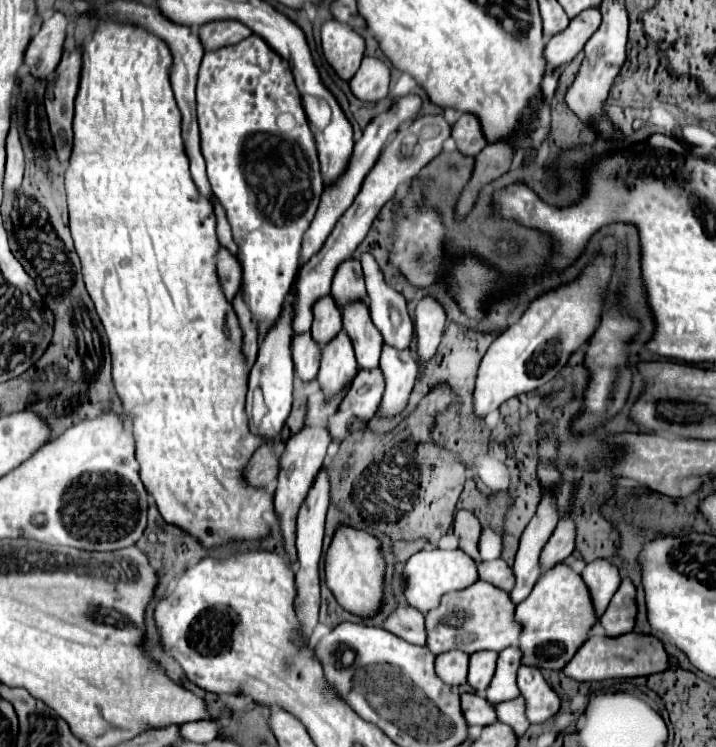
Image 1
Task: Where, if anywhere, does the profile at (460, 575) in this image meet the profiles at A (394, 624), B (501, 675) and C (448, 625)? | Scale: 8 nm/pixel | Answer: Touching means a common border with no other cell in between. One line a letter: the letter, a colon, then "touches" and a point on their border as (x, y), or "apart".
A: touches (413, 607)
B: apart
C: touches (447, 593)

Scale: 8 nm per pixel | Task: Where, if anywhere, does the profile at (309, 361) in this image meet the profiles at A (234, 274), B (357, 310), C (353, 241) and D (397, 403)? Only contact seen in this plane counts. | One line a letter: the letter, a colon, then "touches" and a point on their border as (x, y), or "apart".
A: apart
B: apart
C: touches (301, 333)
D: apart

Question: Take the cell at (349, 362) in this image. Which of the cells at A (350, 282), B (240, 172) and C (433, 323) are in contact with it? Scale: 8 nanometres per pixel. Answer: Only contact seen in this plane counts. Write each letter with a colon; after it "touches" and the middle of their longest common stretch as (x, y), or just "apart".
A: apart
B: apart
C: apart

